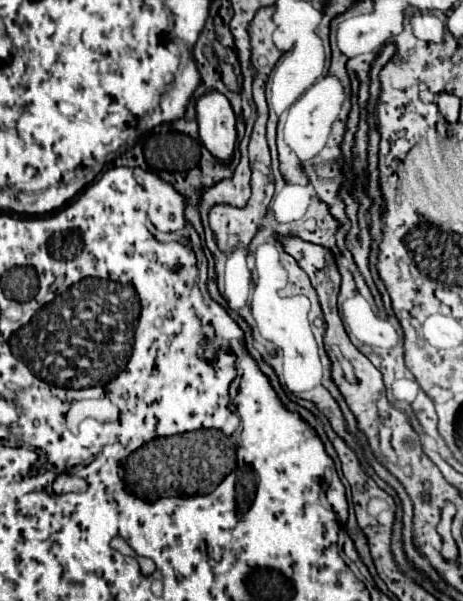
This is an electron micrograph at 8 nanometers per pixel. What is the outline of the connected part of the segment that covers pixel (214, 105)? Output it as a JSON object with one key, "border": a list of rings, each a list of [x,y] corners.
{"border":[[[220,92],[204,94],[196,102],[200,140],[222,164],[230,164],[236,150],[236,116],[228,98]]]}

